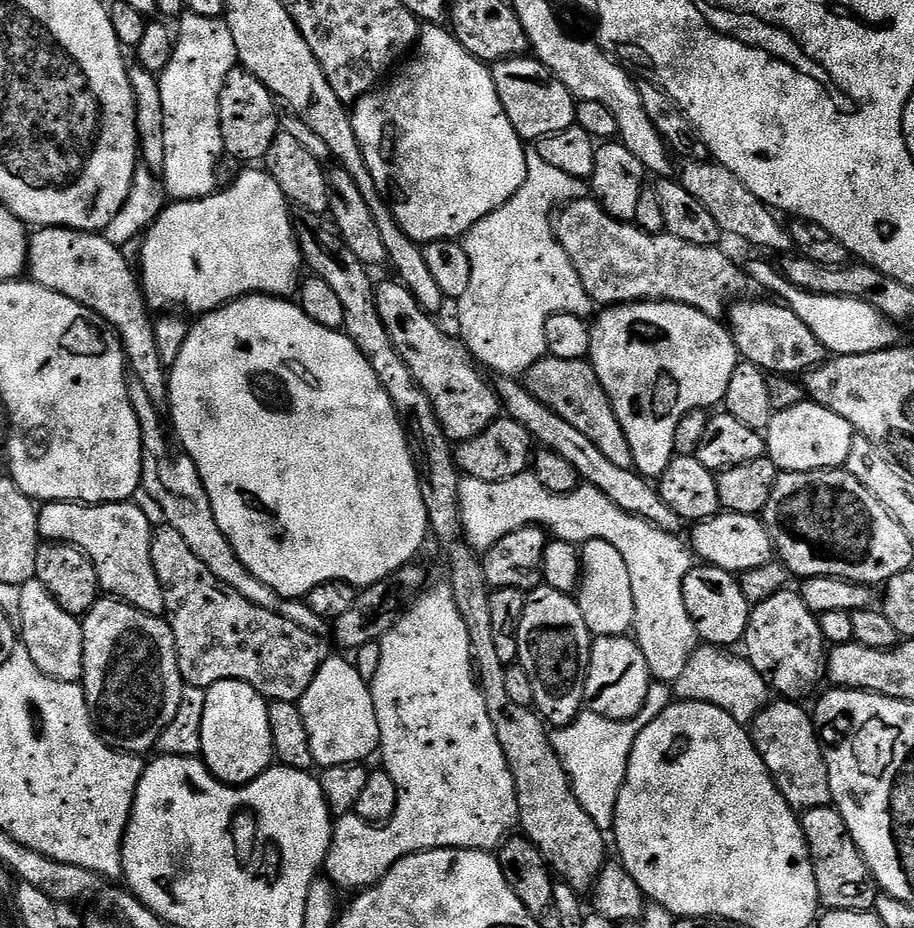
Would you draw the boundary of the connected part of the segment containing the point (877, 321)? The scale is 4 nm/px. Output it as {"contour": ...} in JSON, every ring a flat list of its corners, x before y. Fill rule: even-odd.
{"contour":[[751,260,747,261,748,268,746,264,746,272,751,283,753,280,758,287,773,292,776,295,773,297,779,298,785,305,790,306,829,353,836,356,849,356,897,347,897,325,878,310,871,308,865,300,846,300,842,296,819,296,807,292,791,284,777,265,775,268,764,260]]}

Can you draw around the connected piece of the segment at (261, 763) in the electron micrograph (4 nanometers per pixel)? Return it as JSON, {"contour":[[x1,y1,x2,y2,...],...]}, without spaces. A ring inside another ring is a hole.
{"contour":[[223,680,210,686,202,711,202,763,221,784,247,786,274,764,272,731,268,717,269,701,254,686,241,680]]}

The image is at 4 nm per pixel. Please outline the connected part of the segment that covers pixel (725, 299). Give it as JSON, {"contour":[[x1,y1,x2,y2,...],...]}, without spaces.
{"contour":[[592,198,571,201,559,213,554,227,556,238,572,259,572,265,580,275,582,286,588,291,588,297,600,306,634,304,646,300,673,300,676,304,688,304,691,308,716,318,721,315,719,312,743,290,744,280,746,284,746,276,741,265,720,252,719,247,703,248,687,244,667,234,645,232,635,223,615,220]]}

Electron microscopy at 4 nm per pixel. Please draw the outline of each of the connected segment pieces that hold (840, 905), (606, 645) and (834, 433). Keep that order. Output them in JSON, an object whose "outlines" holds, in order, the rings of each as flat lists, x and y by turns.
{"outlines":[[[835,807,810,808,803,813,804,837,808,839,808,849,812,852,812,862,816,866,816,881,820,903,825,909,837,912,872,912,876,904,876,888,868,881,869,861,865,853,852,840,846,822]],[[627,635,599,636,592,642,588,659,588,676,584,680,587,711,607,720,633,720,644,709,654,677,635,639]],[[815,402,781,408,766,430,766,456,781,473,820,472,824,468,844,468,852,452,854,429,851,422]]]}

